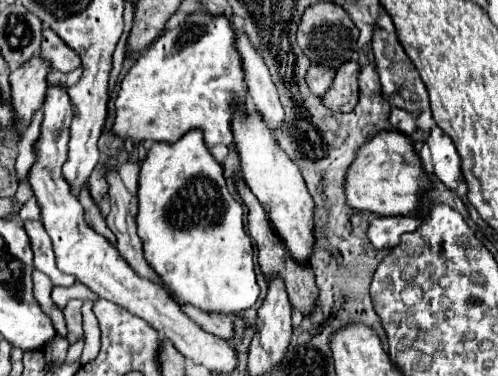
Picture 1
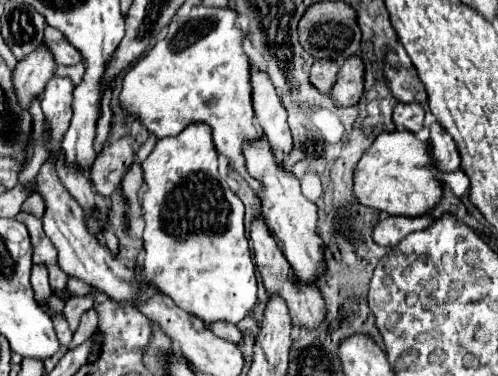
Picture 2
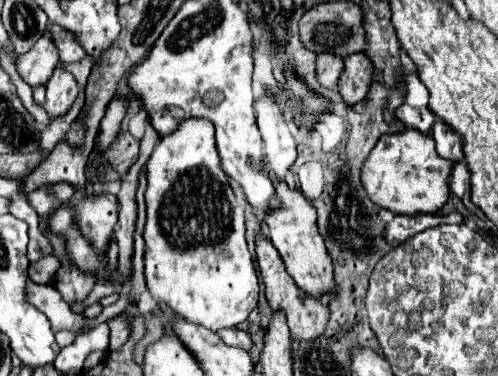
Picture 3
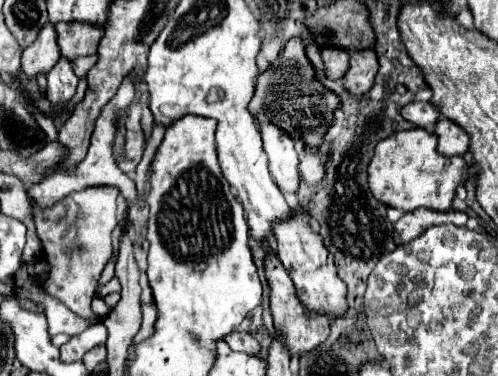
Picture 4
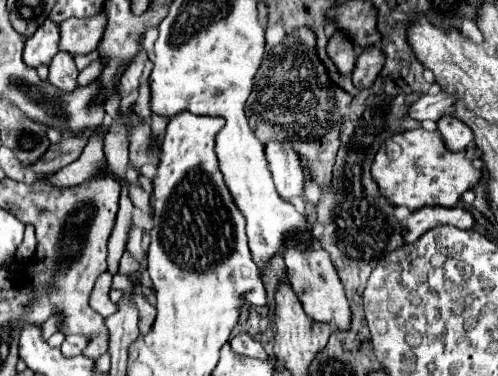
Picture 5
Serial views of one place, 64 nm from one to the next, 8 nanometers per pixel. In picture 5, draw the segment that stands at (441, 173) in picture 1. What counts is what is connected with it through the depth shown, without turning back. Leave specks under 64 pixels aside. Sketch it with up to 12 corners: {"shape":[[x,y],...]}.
{"shape":[[454,114],[438,120],[446,148],[460,152],[474,142],[470,126]]}

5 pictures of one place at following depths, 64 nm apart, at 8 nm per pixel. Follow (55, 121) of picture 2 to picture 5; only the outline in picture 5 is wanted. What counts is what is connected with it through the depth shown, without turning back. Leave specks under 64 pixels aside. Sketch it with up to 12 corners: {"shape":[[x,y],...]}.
{"shape":[[70,52],[50,62],[48,80],[60,90],[76,88],[78,68]]}

